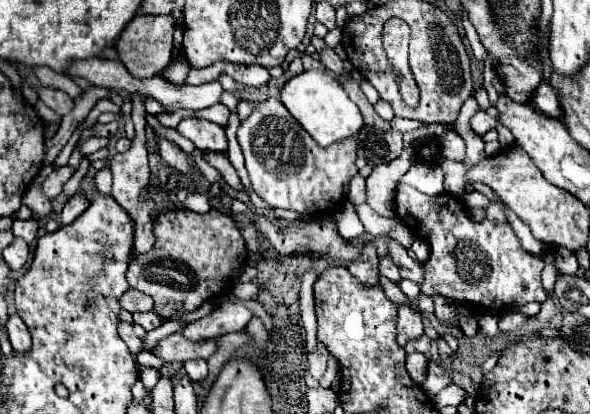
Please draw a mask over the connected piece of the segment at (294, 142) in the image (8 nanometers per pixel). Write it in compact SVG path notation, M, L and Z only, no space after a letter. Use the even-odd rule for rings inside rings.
M267 98L263 102L257 102L255 110L245 120L241 120L237 140L245 154L245 166L249 170L251 186L271 208L287 208L299 214L333 212L341 206L349 180L359 172L355 166L357 142L353 138L341 140L339 144L333 144L329 148L319 148L315 140L301 128L301 124L289 114L279 98Z

